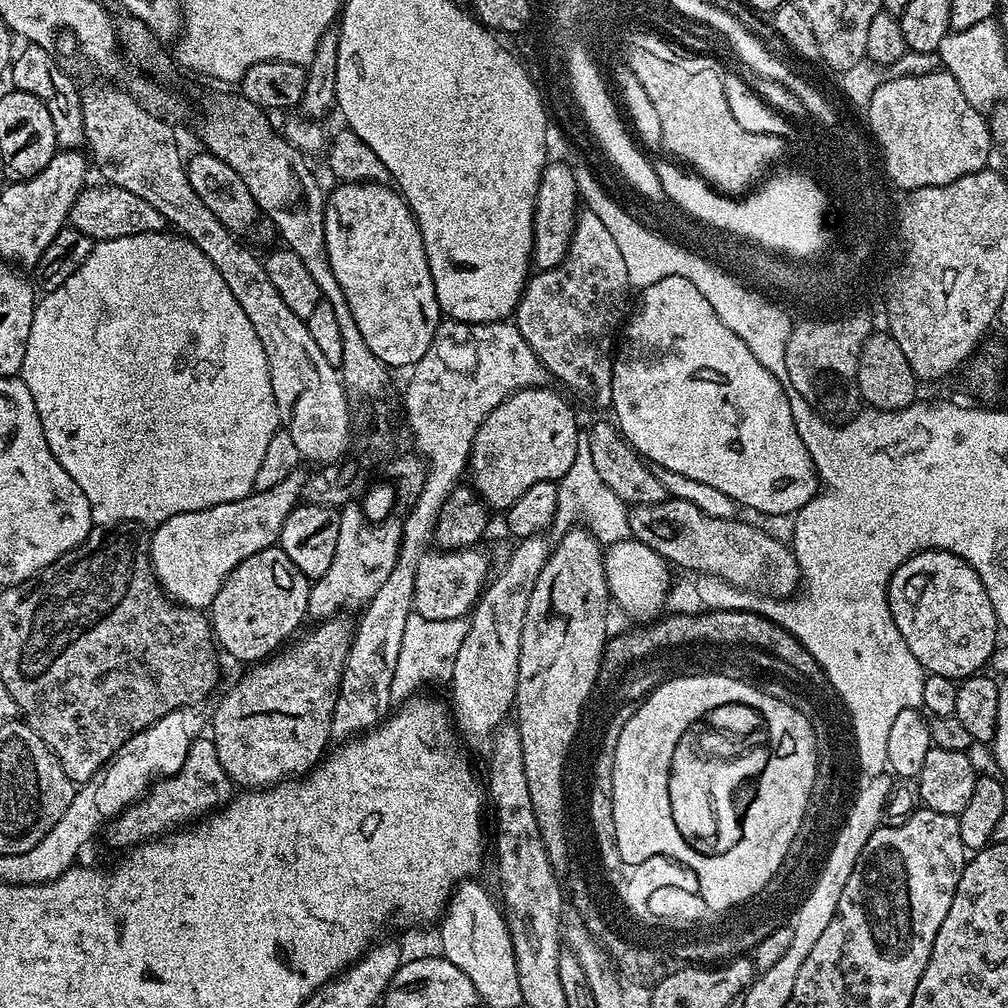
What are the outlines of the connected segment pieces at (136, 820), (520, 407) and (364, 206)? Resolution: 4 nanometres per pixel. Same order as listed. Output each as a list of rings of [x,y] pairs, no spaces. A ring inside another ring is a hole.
[[[198,738],[190,746],[182,770],[178,770],[173,776],[157,779],[147,795],[125,808],[107,825],[108,840],[116,848],[131,849],[153,835],[152,824],[159,822],[160,812],[164,812],[166,823],[183,825],[193,818],[200,818],[217,811],[228,803],[233,792],[234,785],[229,780],[226,770],[222,770],[222,762],[218,762],[218,750],[214,742],[211,738]],[[183,820],[188,821],[183,822]]]
[[[545,386],[543,388],[523,388],[520,392],[516,392],[512,396],[506,397],[493,412],[486,418],[486,422],[482,422],[482,426],[478,430],[478,434],[472,443],[472,452],[468,456],[468,466],[466,469],[467,475],[472,475],[470,481],[471,487],[474,489],[475,495],[483,500],[488,505],[489,509],[507,510],[510,506],[514,506],[514,502],[518,502],[518,498],[522,498],[522,494],[526,494],[526,490],[530,490],[530,486],[534,486],[534,482],[546,482],[551,480],[553,482],[560,481],[563,475],[566,474],[574,462],[574,456],[578,450],[578,444],[582,440],[582,432],[576,429],[576,416],[572,413],[572,408],[559,396],[556,392],[551,392],[551,387]]]
[[[343,182],[335,185],[333,192],[327,193],[324,201],[324,225],[326,226],[326,254],[330,258],[330,270],[334,270],[334,278],[338,278],[338,286],[342,286],[342,294],[346,296],[346,302],[350,306],[350,314],[354,314],[354,322],[358,322],[358,330],[362,333],[362,342],[370,346],[374,358],[378,358],[389,369],[404,368],[411,369],[413,364],[418,363],[422,354],[430,350],[430,342],[434,342],[434,334],[442,322],[440,303],[434,294],[434,278],[430,274],[430,266],[426,258],[426,250],[422,242],[420,227],[408,208],[407,202],[395,187],[388,184],[345,184]]]

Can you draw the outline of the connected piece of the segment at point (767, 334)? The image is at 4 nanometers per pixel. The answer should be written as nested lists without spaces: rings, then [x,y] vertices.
[[[579,167],[580,199],[586,205],[587,211],[598,214],[599,220],[610,230],[610,235],[618,245],[618,250],[626,262],[626,274],[629,285],[633,289],[643,290],[649,288],[654,282],[662,278],[686,278],[686,282],[694,282],[698,286],[698,291],[702,293],[702,298],[714,306],[714,314],[722,318],[746,346],[750,346],[750,354],[766,366],[766,370],[774,373],[781,371],[784,359],[786,358],[786,342],[788,334],[792,331],[793,321],[788,321],[788,316],[771,299],[762,301],[756,298],[755,294],[748,295],[743,288],[737,287],[727,276],[721,275],[718,271],[713,271],[703,260],[697,260],[694,256],[689,256],[687,252],[681,252],[671,244],[665,244],[664,240],[659,240],[656,236],[651,236],[642,228],[636,227],[632,220],[628,220],[623,212],[617,211],[616,205],[605,196],[601,195],[600,188],[584,168]]]

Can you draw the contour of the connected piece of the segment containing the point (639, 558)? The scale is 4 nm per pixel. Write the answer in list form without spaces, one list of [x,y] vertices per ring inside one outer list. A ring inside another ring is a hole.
[[[633,540],[619,541],[604,553],[604,577],[608,583],[608,595],[629,616],[632,622],[651,622],[661,615],[664,595],[668,592],[670,565],[650,546]]]

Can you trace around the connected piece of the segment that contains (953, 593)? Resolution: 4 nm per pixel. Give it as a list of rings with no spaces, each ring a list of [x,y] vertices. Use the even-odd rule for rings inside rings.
[[[921,550],[916,555],[909,556],[902,566],[898,566],[898,570],[888,580],[888,612],[894,618],[894,626],[898,626],[898,634],[902,634],[902,638],[906,638],[906,646],[910,646],[910,654],[914,654],[914,658],[918,658],[918,662],[924,667],[925,673],[942,674],[942,678],[950,678],[957,682],[967,680],[969,676],[977,675],[983,669],[980,668],[983,664],[985,667],[991,661],[992,654],[998,647],[998,639],[996,640],[998,625],[994,606],[990,602],[990,594],[986,594],[986,586],[982,586],[978,574],[966,561],[949,552]]]

